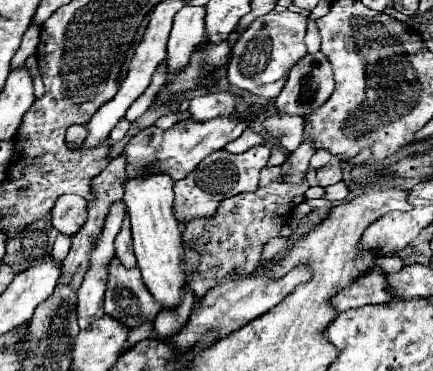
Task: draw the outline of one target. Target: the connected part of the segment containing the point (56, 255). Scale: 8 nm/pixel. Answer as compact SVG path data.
M59 234L57 240L55 240L55 246L53 246L53 254L51 254L51 258L53 258L57 264L61 264L61 262L65 260L67 252L69 252L69 246L71 246L71 238Z

